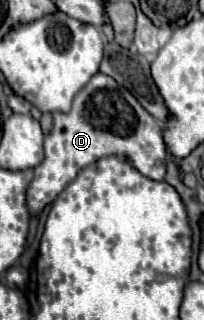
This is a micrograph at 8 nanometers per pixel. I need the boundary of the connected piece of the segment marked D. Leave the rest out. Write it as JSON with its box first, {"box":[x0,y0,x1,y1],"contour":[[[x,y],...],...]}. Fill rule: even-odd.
{"box":[27,73,167,213],"contour":[[[97,73],[85,89],[77,93],[69,113],[53,113],[53,129],[45,137],[45,159],[33,169],[35,177],[27,189],[29,213],[41,213],[83,167],[107,155],[129,159],[149,179],[163,179],[167,171],[167,151],[161,139],[163,125],[149,115],[125,87],[117,85],[113,77]]]}

